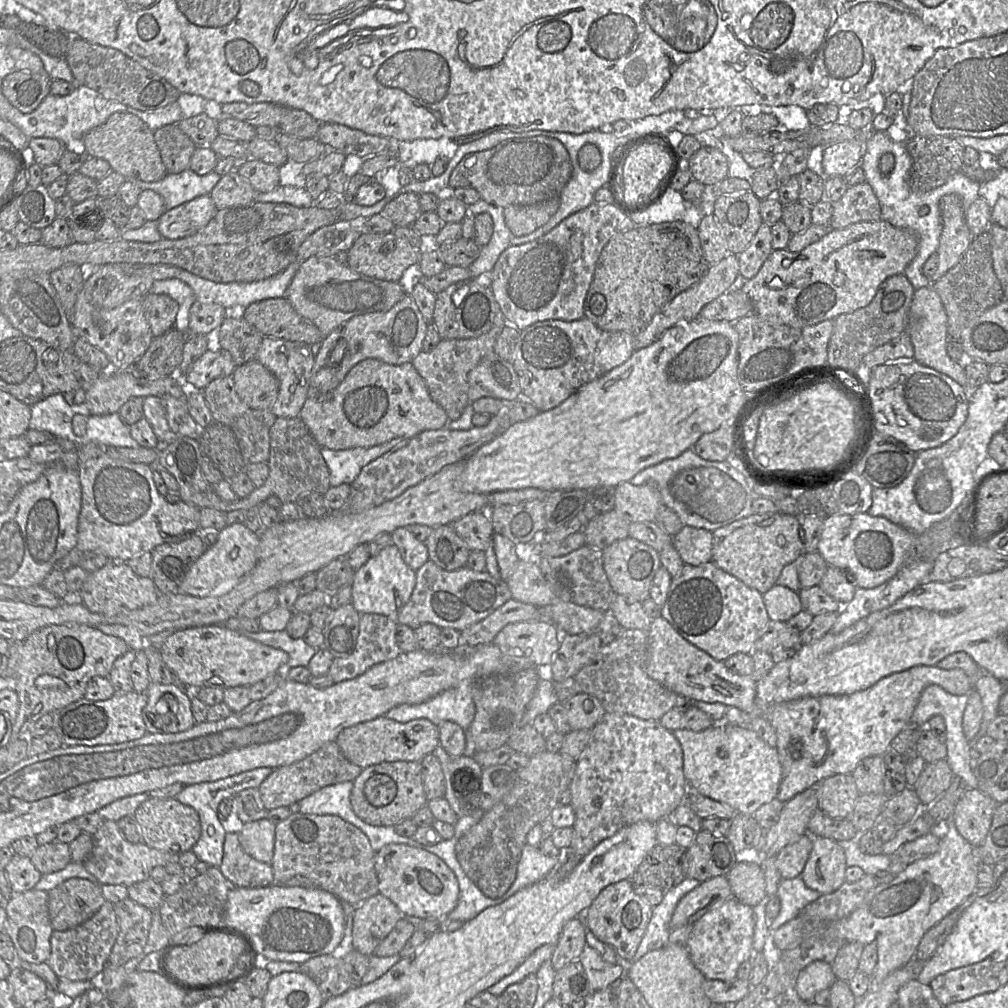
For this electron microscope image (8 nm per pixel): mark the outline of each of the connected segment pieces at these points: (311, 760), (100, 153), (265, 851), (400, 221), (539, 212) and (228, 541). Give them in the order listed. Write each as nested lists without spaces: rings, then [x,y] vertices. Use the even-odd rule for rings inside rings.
[[[332,741],[299,762],[274,769],[258,790],[265,808],[269,811],[279,807],[289,807],[326,786],[353,782],[361,771],[362,768],[348,761],[337,743]]]
[[[120,111],[113,113],[102,125],[86,133],[78,144],[87,156],[104,159],[113,171],[127,179],[154,182],[167,174],[154,132],[134,114]]]
[[[267,818],[244,823],[238,836],[247,854],[271,865],[274,854],[275,824]]]
[[[400,193],[392,198],[382,210],[382,214],[396,227],[410,227],[422,214],[419,194]]]
[[[555,197],[529,206],[508,206],[504,208],[505,223],[514,236],[525,236],[547,223],[559,205],[560,199]]]
[[[228,524],[219,531],[215,544],[192,565],[180,585],[180,593],[197,597],[216,597],[229,593],[256,564],[259,534],[243,524]]]

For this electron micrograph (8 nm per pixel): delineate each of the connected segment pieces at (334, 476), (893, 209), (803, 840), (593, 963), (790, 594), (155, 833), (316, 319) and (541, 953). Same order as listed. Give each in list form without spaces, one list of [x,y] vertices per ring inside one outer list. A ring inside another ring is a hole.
[[[393,439],[373,447],[331,450],[321,447],[321,454],[329,470],[331,486],[351,484],[364,466],[395,447],[403,447],[409,439]]]
[[[876,132],[865,142],[865,153],[860,166],[865,174],[865,182],[872,187],[880,203],[881,219],[893,226],[909,230],[918,237],[918,252],[903,272],[916,290],[931,286],[932,284],[931,279],[924,275],[923,266],[928,258],[937,251],[939,246],[943,228],[939,209],[941,198],[948,194],[957,194],[961,199],[966,216],[966,210],[968,210],[975,200],[980,198],[978,194],[980,183],[970,179],[962,171],[958,171],[950,176],[943,185],[928,192],[916,193],[908,185],[908,178],[913,162],[914,160],[908,153],[905,142],[895,142],[885,133]],[[887,153],[894,156],[895,164],[889,174],[882,175],[878,169],[878,163],[881,156]]]
[[[802,835],[785,846],[775,857],[776,867],[783,879],[800,877],[813,848],[813,837]]]
[[[587,944],[578,960],[587,975],[593,991],[610,987],[614,982],[626,974],[627,965],[611,964],[604,961],[601,956]]]
[[[778,584],[763,593],[763,601],[769,618],[775,621],[786,622],[803,609],[798,592]]]
[[[149,798],[137,808],[133,817],[139,827],[142,842],[151,848],[170,854],[191,851],[202,833],[198,812],[176,798]]]
[[[312,256],[300,265],[285,297],[300,316],[327,336],[355,316],[391,309],[408,293],[408,288],[405,278],[402,282],[379,280],[355,272],[333,256]]]
[[[553,944],[539,947],[511,974],[489,987],[487,992],[499,997],[510,985],[522,981],[529,974],[535,974],[545,961],[550,961],[554,948]]]

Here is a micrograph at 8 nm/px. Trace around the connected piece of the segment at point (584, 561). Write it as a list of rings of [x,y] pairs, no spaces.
[[[594,546],[582,547],[564,556],[544,556],[538,563],[555,594],[565,602],[607,612],[616,595],[603,567],[603,552]]]

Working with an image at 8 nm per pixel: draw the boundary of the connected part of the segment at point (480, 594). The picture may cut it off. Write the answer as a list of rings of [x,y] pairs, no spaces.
[[[428,560],[416,570],[416,583],[408,602],[398,611],[397,621],[412,629],[425,623],[432,623],[440,628],[450,627],[458,631],[475,624],[512,599],[511,591],[502,579],[496,579],[487,571],[477,572],[467,566],[453,571],[447,571],[439,567],[433,561]]]

